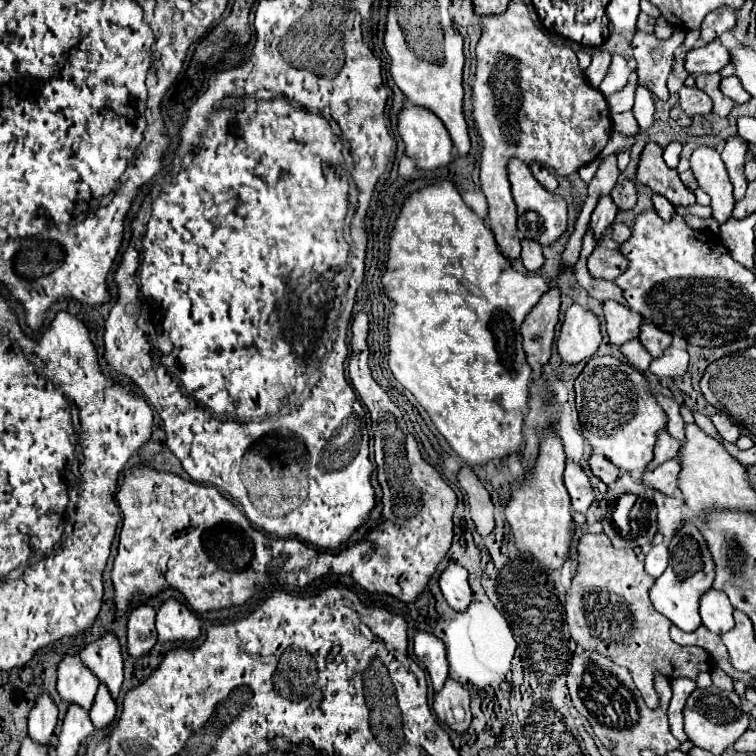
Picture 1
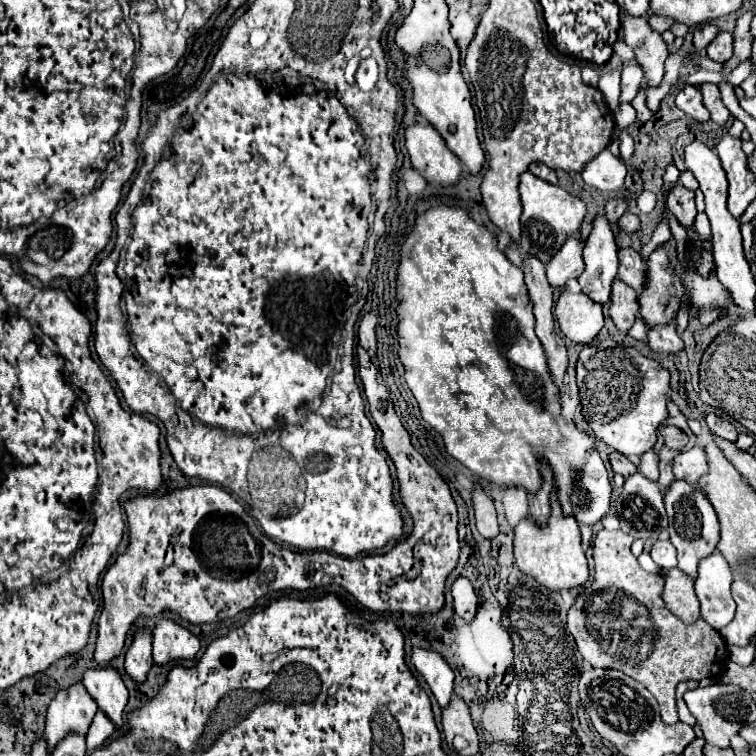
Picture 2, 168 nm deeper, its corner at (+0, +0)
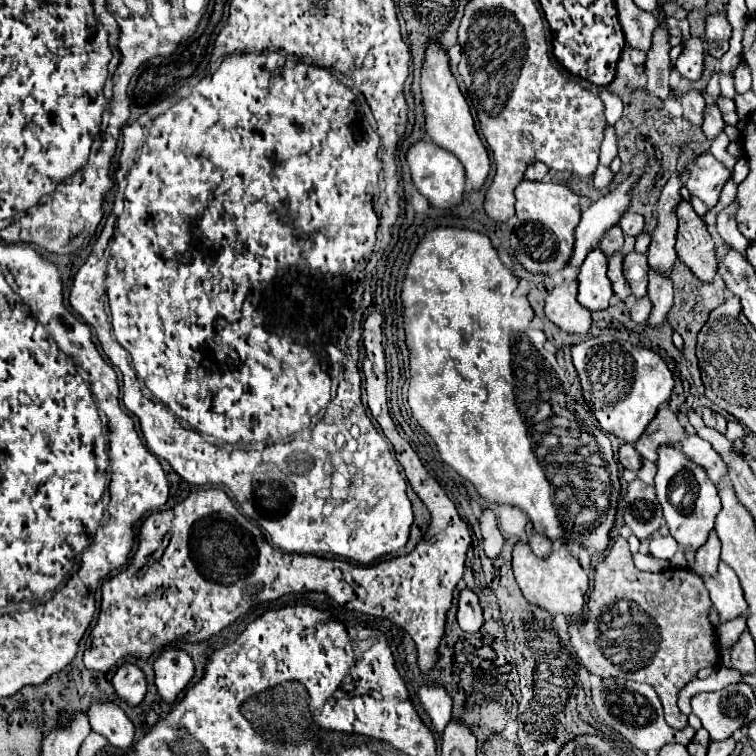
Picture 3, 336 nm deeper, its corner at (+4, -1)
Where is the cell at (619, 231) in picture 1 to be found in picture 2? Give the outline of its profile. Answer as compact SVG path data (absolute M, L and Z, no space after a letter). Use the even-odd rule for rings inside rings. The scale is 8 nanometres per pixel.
M626 211L626 213L620 217L618 227L620 227L620 231L624 231L624 233L634 233L634 231L638 231L638 227L640 227L640 219L638 219L636 215L632 215L630 211Z

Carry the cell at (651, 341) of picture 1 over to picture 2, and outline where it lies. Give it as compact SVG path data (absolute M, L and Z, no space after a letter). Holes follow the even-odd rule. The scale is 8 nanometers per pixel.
M656 249L648 259L644 291L638 295L640 317L648 329L676 321L680 297L684 289L676 279L674 269L662 249Z

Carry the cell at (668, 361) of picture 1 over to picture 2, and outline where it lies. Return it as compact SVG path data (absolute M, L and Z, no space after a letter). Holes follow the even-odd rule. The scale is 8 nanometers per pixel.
M674 323L660 327L660 329L650 329L648 331L648 345L654 353L660 353L660 355L680 353L684 349L684 343L676 333Z

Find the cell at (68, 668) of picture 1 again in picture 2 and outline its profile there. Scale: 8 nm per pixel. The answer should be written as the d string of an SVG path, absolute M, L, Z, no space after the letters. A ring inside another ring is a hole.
M74 683L72 687L58 691L46 715L44 737L48 751L52 751L56 743L68 733L86 735L96 711L98 705L96 701L92 701L92 697L88 697L88 691L82 683Z

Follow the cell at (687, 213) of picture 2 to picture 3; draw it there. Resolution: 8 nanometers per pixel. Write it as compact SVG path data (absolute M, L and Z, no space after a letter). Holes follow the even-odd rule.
M682 200L678 206L678 240L676 252L680 260L702 280L712 282L716 268L716 252L712 236L704 224L704 220L694 212L692 204Z

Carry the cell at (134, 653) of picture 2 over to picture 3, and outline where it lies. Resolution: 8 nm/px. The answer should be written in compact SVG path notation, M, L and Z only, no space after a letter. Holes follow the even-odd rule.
M120 666L112 678L116 698L128 706L138 706L146 694L146 678L138 666Z

